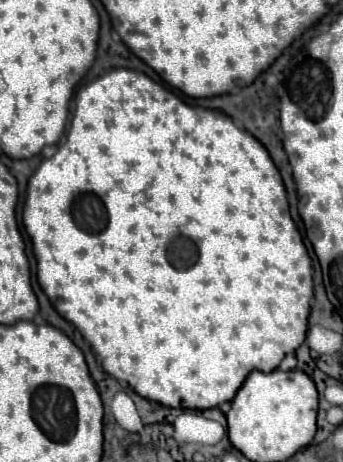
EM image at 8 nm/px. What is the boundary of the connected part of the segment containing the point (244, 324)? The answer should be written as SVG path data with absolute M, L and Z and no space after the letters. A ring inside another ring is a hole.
M114 69L76 93L76 111L66 133L66 143L28 179L22 223L32 239L38 285L52 307L92 345L108 375L126 381L148 401L198 411L230 403L250 371L274 371L284 355L296 351L306 339L312 299L310 257L290 217L286 189L268 151L248 131L238 129L224 113L186 105L140 71Z

